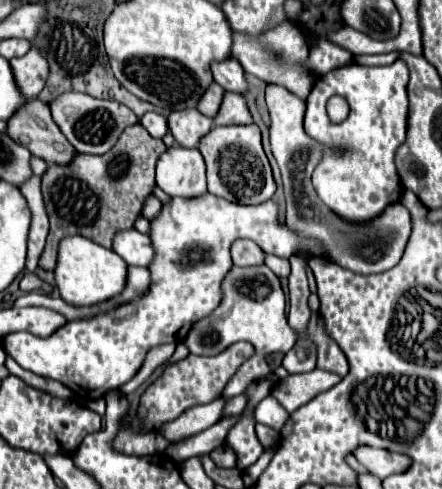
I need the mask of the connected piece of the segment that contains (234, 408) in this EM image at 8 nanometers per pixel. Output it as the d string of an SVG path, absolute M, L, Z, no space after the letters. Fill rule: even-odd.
M244 394L228 399L228 402L224 408L224 414L222 414L222 418L240 415L244 411L247 401L248 399Z

